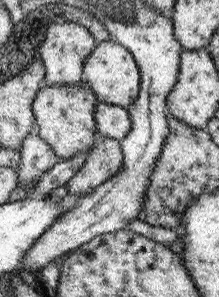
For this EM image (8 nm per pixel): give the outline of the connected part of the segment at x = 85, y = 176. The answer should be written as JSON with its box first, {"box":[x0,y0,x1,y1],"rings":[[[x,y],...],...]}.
{"box":[66,133,124,198],"rings":[[[96,133],[95,143],[86,152],[85,162],[66,183],[68,196],[84,198],[116,176],[124,167],[124,151],[117,139]]]}

